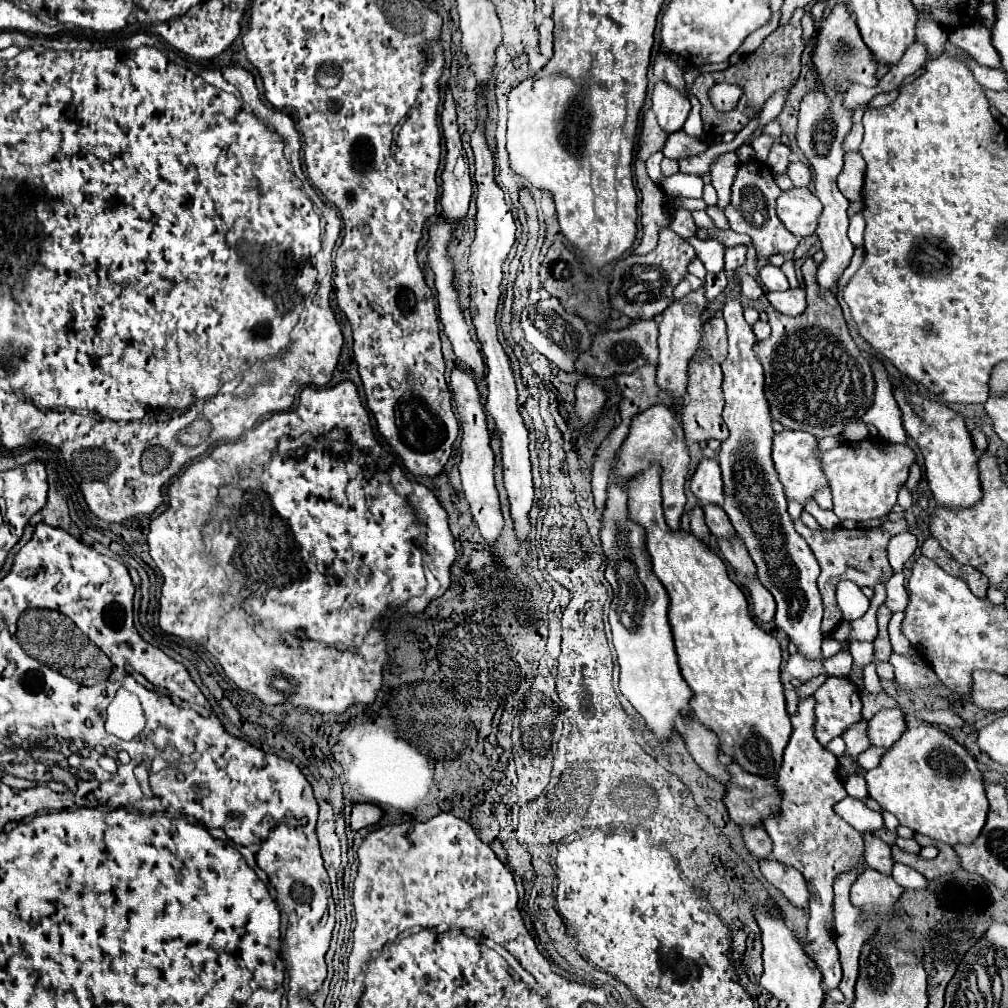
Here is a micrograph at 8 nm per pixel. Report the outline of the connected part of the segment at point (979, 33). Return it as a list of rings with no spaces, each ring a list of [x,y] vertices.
[[[975,22],[971,26],[961,26],[957,30],[951,30],[949,32],[949,42],[955,44],[957,48],[965,50],[981,66],[1001,68],[999,54],[991,44],[991,32],[983,24]]]

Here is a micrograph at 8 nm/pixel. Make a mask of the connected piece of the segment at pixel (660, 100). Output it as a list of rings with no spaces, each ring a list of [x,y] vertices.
[[[657,82],[653,90],[653,112],[657,114],[659,126],[671,134],[683,128],[691,112],[691,102],[667,82]]]

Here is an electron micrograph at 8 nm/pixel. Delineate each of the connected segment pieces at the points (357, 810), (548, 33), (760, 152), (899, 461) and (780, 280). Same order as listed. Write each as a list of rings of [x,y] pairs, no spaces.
[[[355,804],[351,812],[351,830],[377,824],[383,818],[383,810],[377,804]]]
[[[545,18],[537,30],[539,30],[539,50],[543,56],[551,58],[551,54],[553,54],[553,20]]]
[[[757,134],[753,140],[751,140],[751,146],[753,146],[753,150],[755,150],[755,158],[759,160],[759,162],[765,162],[767,160],[767,154],[769,154],[769,148],[771,148],[771,144],[775,142],[775,138],[771,138],[771,136],[767,136],[767,134]]]
[[[881,438],[843,442],[829,452],[819,452],[819,458],[831,484],[833,512],[841,522],[861,522],[889,514],[891,508],[897,504],[897,494],[909,476],[911,464],[917,460],[915,452],[907,444],[891,444]]]
[[[773,264],[763,266],[759,270],[759,278],[761,278],[763,288],[767,288],[767,290],[787,290],[789,288],[789,282],[787,282],[785,274]]]

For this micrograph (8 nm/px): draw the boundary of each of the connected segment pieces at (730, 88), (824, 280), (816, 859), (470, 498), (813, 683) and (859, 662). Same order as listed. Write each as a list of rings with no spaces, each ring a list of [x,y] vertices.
[[[717,84],[709,92],[709,98],[711,98],[711,102],[713,102],[713,106],[717,110],[727,112],[733,106],[737,106],[737,102],[741,98],[741,88],[739,86],[733,86],[733,84]]]
[[[811,90],[799,108],[799,130],[797,130],[797,142],[799,148],[805,152],[805,156],[811,162],[813,168],[813,184],[815,184],[815,196],[823,204],[823,214],[819,218],[817,236],[821,242],[821,252],[825,254],[823,262],[817,270],[817,284],[819,284],[819,296],[825,292],[833,292],[837,288],[837,282],[845,268],[849,266],[849,260],[853,256],[853,244],[847,238],[847,208],[849,202],[837,188],[837,176],[843,168],[843,138],[851,130],[851,110],[845,110],[841,106],[845,90],[837,94],[829,94],[827,90]]]
[[[813,696],[799,702],[797,712],[791,716],[791,738],[783,752],[783,764],[777,776],[777,784],[783,792],[781,810],[763,822],[765,832],[773,840],[773,858],[785,866],[799,870],[809,882],[813,892],[809,904],[809,934],[805,950],[813,956],[819,966],[823,980],[829,988],[837,988],[841,982],[839,950],[835,944],[835,914],[833,914],[833,882],[845,874],[863,874],[865,864],[865,842],[863,836],[843,822],[835,812],[833,804],[847,796],[843,780],[839,778],[837,758],[827,752],[813,736]]]
[[[455,366],[451,370],[451,392],[453,392],[457,416],[459,416],[461,430],[463,430],[461,462],[459,462],[463,492],[465,492],[467,502],[471,504],[471,514],[473,514],[475,522],[479,524],[481,534],[485,536],[487,542],[495,542],[503,530],[503,516],[499,510],[499,496],[497,496],[497,488],[493,482],[493,450],[489,444],[491,436],[489,436],[489,428],[487,428],[487,414],[485,414],[473,372],[469,372],[461,366]]]
[[[827,673],[821,674],[817,678],[813,678],[809,680],[808,682],[804,683],[800,688],[797,689],[797,694],[799,697],[799,700],[808,697],[810,695],[813,695],[817,689],[823,685],[823,682],[829,677]]]
[[[851,640],[851,656],[853,656],[855,670],[865,668],[873,660],[873,642]]]

